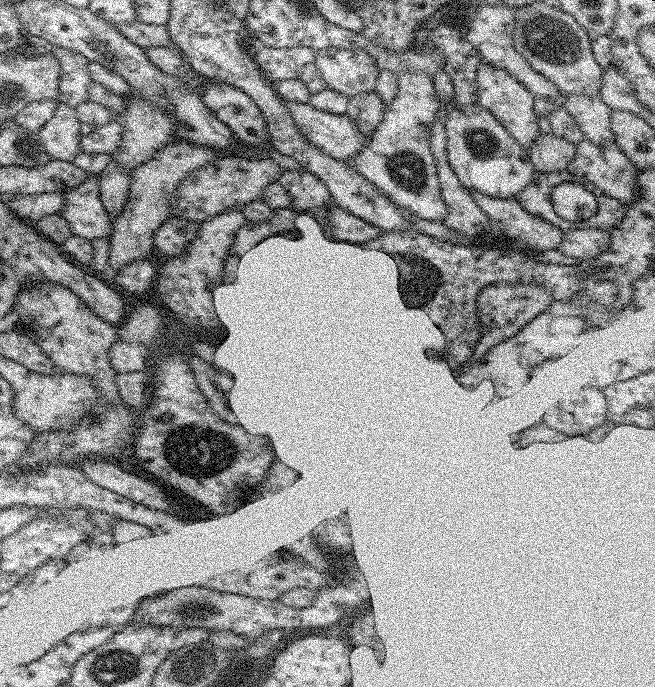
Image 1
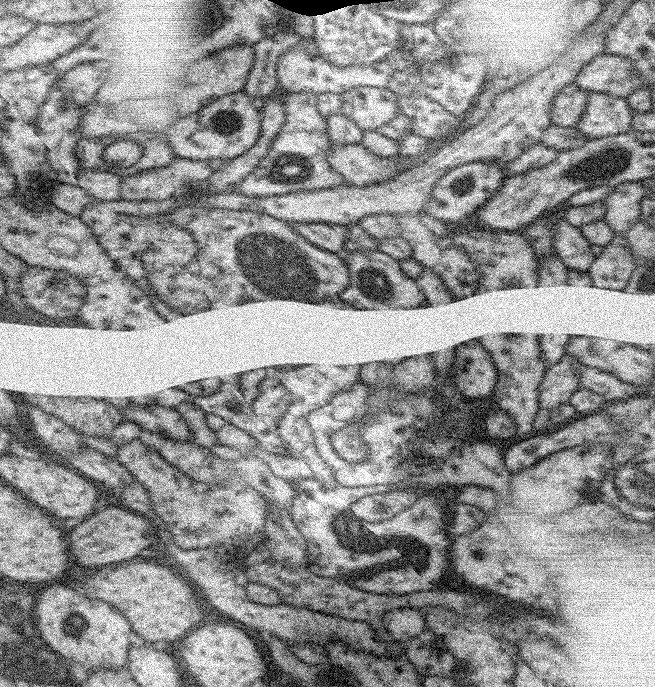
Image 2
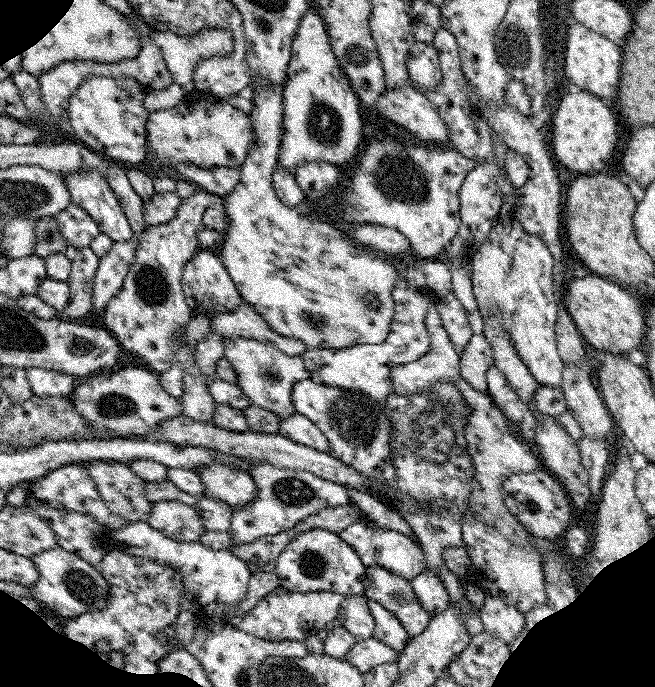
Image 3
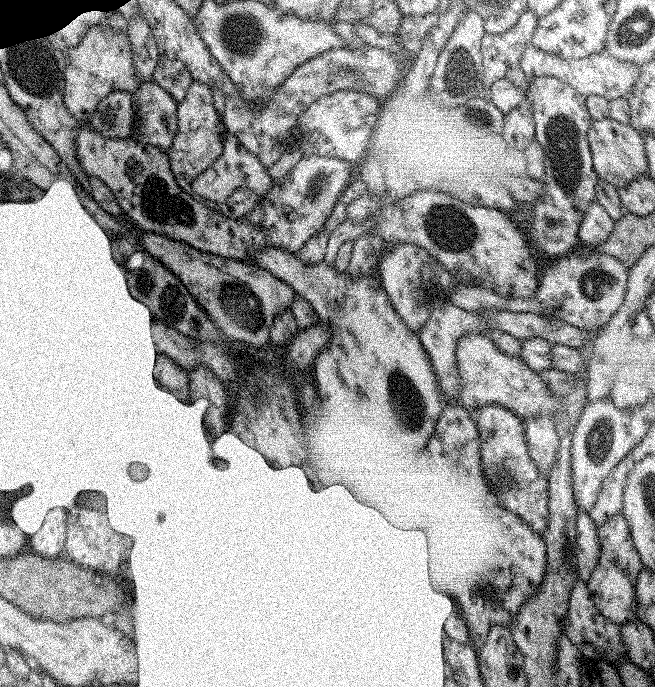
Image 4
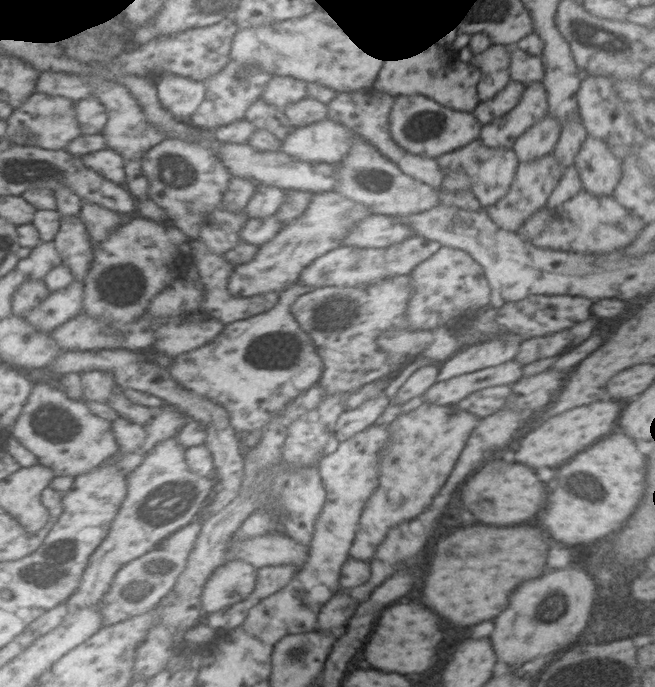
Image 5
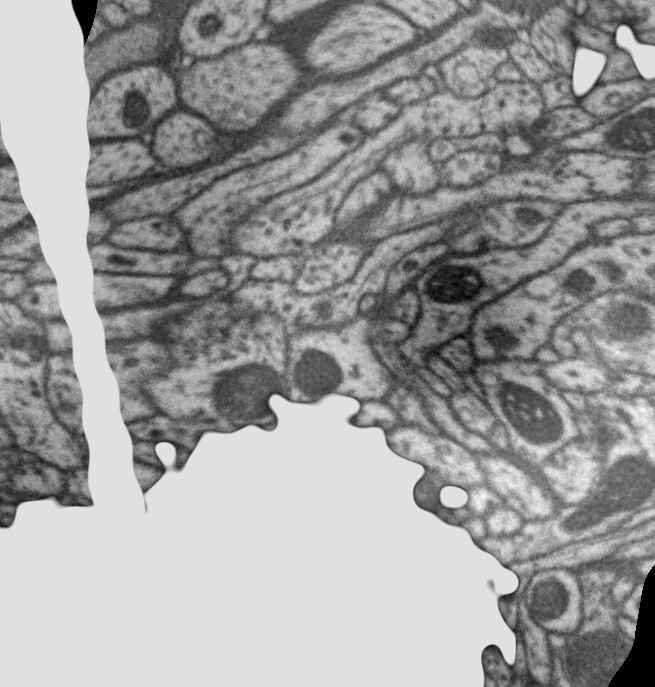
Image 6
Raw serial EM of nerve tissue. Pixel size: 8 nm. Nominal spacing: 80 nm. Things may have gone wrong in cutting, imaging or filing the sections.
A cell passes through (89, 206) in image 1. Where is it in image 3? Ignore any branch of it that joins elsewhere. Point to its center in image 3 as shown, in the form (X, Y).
(160, 208)

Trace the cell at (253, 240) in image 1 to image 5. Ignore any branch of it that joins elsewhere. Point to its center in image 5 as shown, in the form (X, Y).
(308, 238)

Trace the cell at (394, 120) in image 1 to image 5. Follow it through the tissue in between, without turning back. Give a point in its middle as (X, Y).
(367, 177)

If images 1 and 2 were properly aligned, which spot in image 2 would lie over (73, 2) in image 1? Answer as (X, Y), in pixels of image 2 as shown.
(650, 130)

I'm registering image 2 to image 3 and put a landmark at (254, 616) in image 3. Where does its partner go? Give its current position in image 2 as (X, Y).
(248, 54)

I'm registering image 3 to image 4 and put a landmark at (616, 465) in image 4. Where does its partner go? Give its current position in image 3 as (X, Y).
(311, 517)

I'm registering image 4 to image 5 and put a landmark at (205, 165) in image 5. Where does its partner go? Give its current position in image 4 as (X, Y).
(611, 310)

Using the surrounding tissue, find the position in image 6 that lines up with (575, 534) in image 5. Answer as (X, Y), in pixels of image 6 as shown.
(165, 78)

